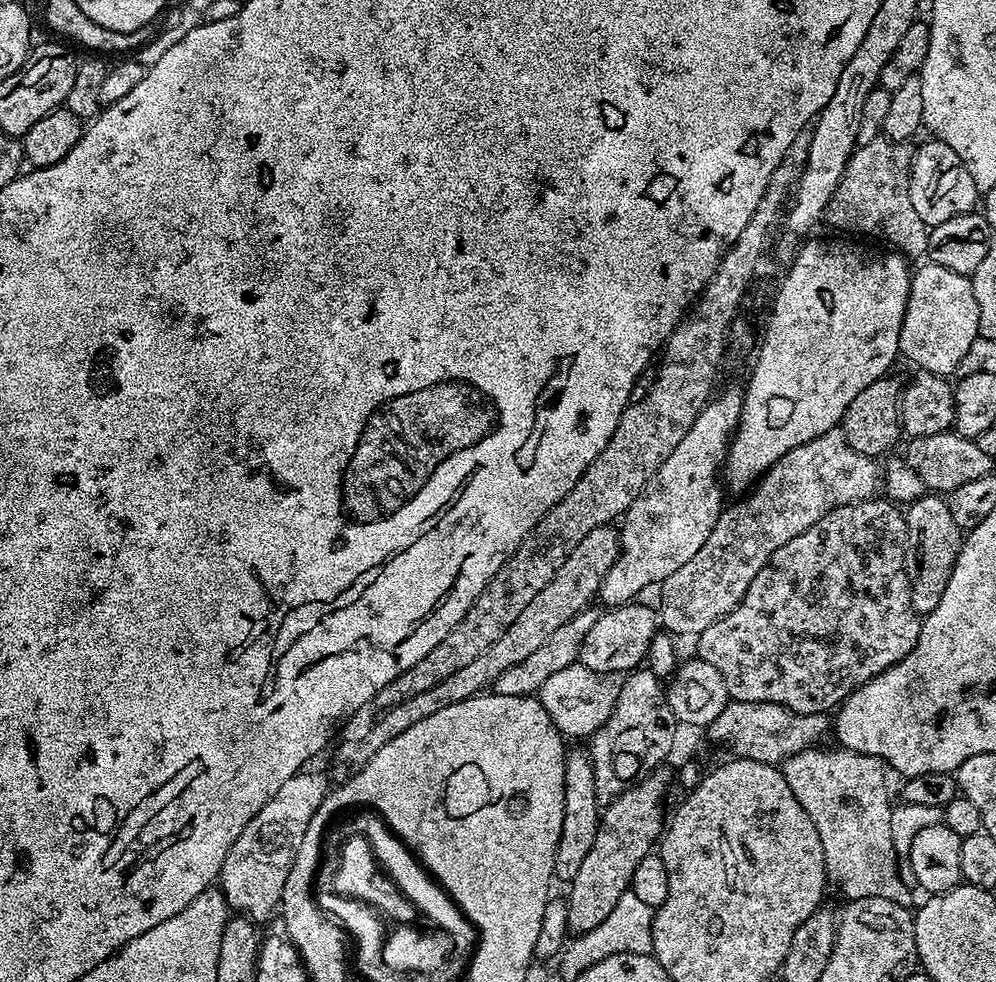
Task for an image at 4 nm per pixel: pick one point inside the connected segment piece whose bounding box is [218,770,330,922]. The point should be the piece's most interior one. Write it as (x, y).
(253, 876)

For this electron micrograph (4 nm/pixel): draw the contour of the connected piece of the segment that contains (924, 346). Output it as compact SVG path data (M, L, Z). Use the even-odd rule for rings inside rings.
M921 263L920 269L911 273L908 281L908 301L904 310L900 330L900 356L910 363L917 364L921 373L929 372L945 378L959 373L962 357L966 350L974 346L980 336L978 330L978 301L974 298L974 290L969 277L954 274L954 270L946 270L937 264Z

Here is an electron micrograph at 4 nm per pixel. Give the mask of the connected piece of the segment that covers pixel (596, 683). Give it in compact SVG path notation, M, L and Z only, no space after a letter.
M577 662L566 666L566 670L558 670L558 674L550 674L550 678L542 682L538 699L561 736L588 738L612 713L620 685L621 681L615 675L595 672L587 668L585 664Z

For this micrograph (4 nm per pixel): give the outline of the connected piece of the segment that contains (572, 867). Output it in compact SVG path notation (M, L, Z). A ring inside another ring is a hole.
M583 747L567 753L564 758L564 813L562 814L562 838L558 838L558 850L554 854L553 877L557 881L571 882L574 874L578 874L582 861L590 846L594 846L594 834L598 834L598 826L602 815L602 805L596 800L594 790L594 770Z

